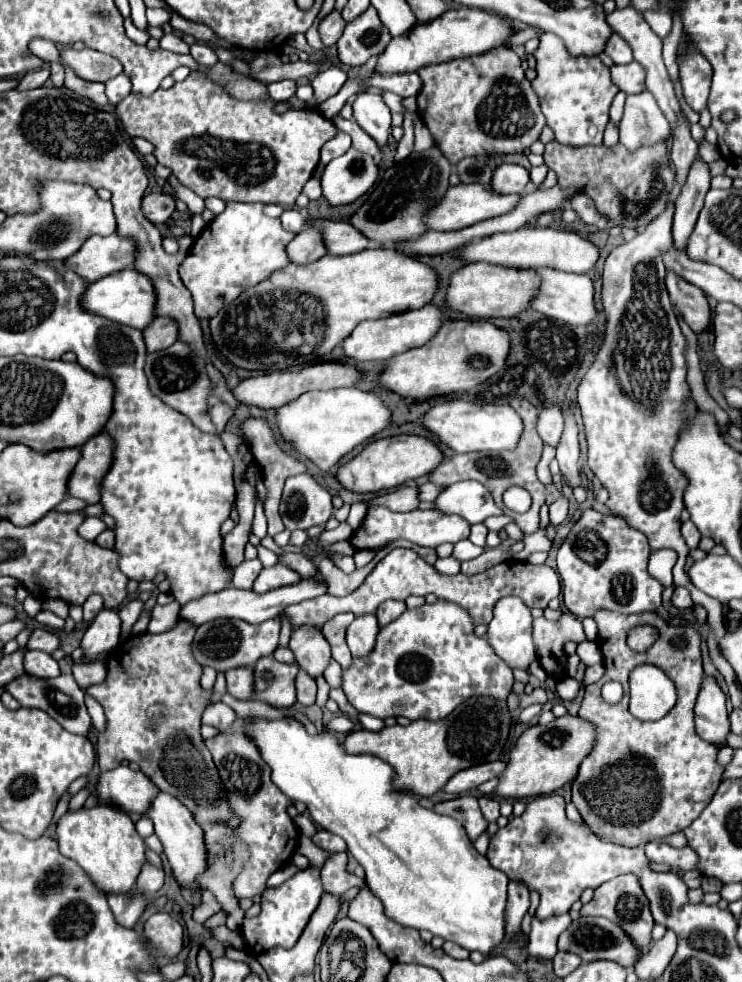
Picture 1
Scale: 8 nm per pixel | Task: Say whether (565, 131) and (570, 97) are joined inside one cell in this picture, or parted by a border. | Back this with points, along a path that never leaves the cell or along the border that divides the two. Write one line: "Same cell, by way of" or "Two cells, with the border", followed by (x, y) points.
Same cell, by way of (569, 114)

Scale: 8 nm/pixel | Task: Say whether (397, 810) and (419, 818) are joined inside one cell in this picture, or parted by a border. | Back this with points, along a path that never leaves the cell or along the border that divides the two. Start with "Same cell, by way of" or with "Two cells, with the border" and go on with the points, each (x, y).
Same cell, by way of (407, 817)

